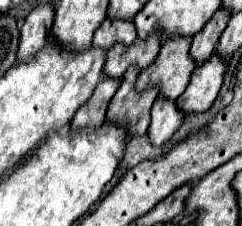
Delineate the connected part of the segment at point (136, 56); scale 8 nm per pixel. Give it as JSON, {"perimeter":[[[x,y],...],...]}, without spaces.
{"perimeter":[[[151,34],[147,40],[141,40],[141,42],[135,40],[131,46],[115,44],[111,50],[107,50],[103,76],[121,80],[129,66],[135,66],[141,72],[153,64],[153,60],[159,54],[159,48],[161,48],[161,38],[157,34]]]}

